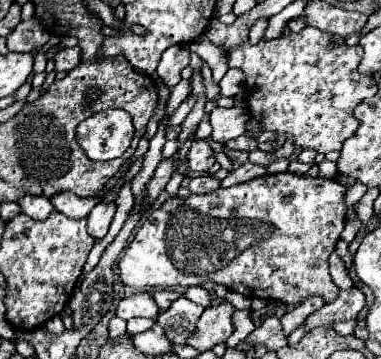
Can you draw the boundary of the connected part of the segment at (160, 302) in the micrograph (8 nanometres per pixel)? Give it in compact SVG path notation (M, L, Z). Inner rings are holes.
M156 291L152 297L154 297L156 305L160 307L160 311L166 311L172 305L172 301L176 301L180 295L182 293L178 293L178 291Z

